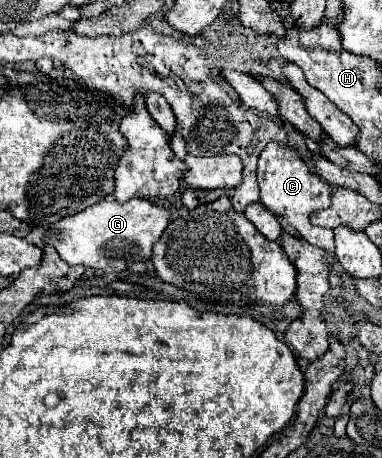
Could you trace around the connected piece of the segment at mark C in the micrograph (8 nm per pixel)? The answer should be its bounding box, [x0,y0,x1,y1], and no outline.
[257,142,333,266]

